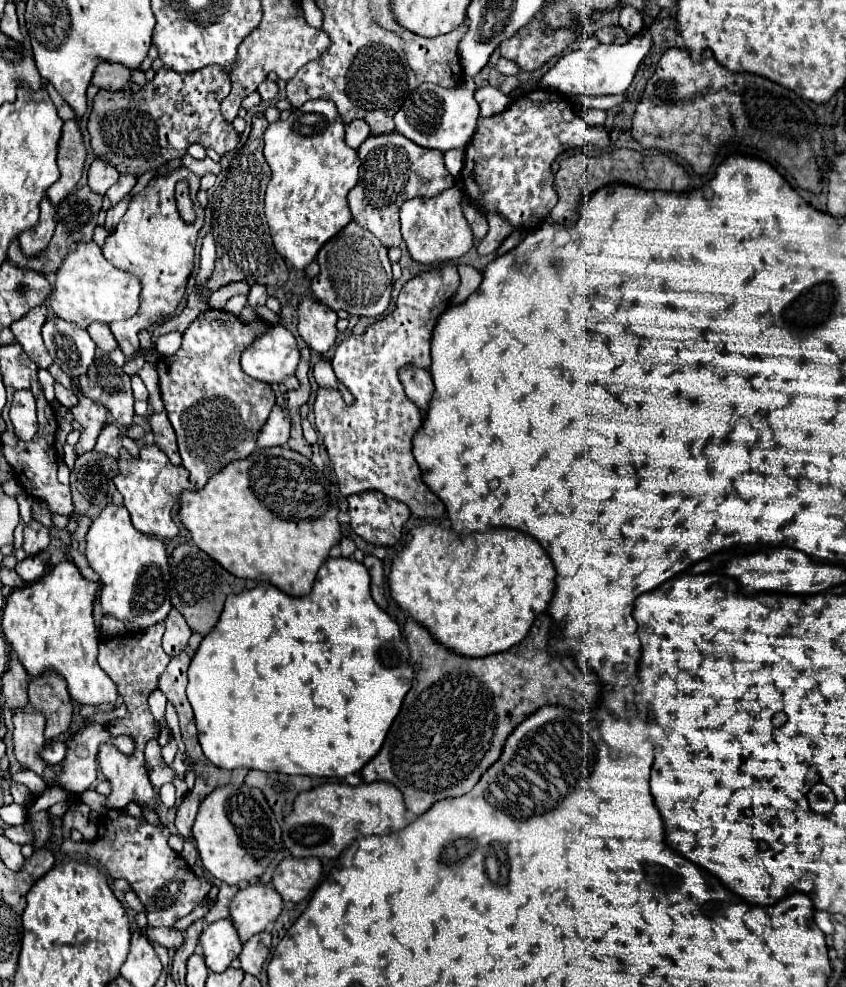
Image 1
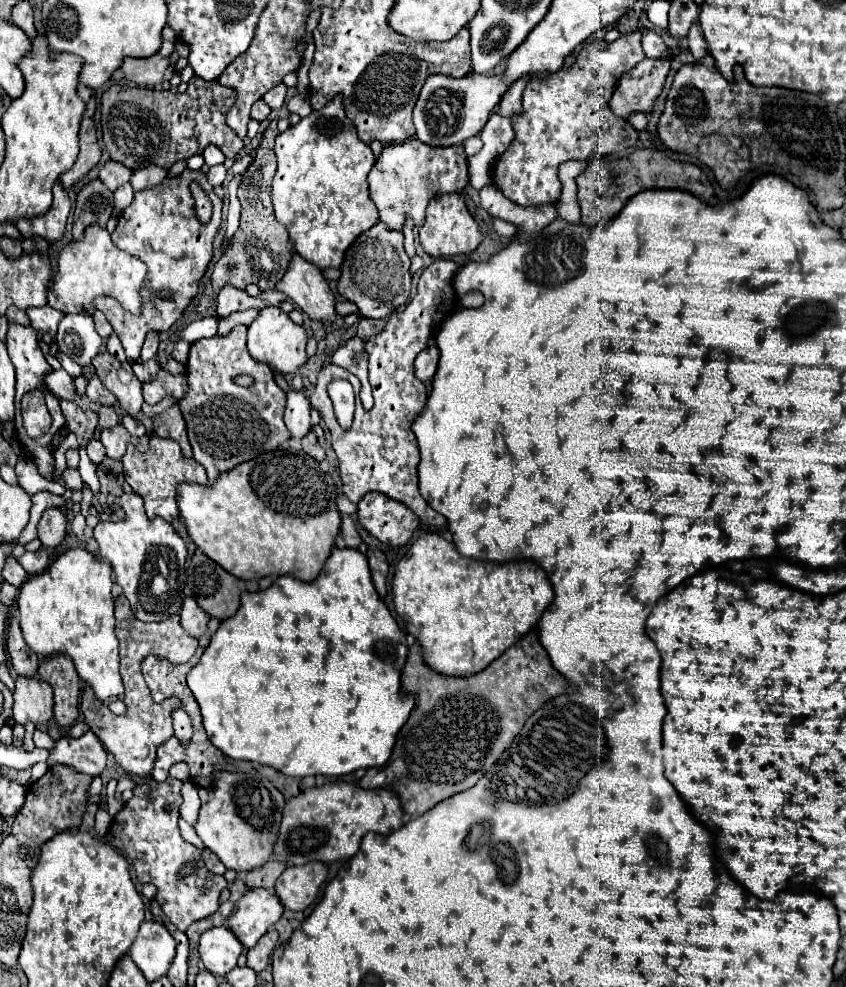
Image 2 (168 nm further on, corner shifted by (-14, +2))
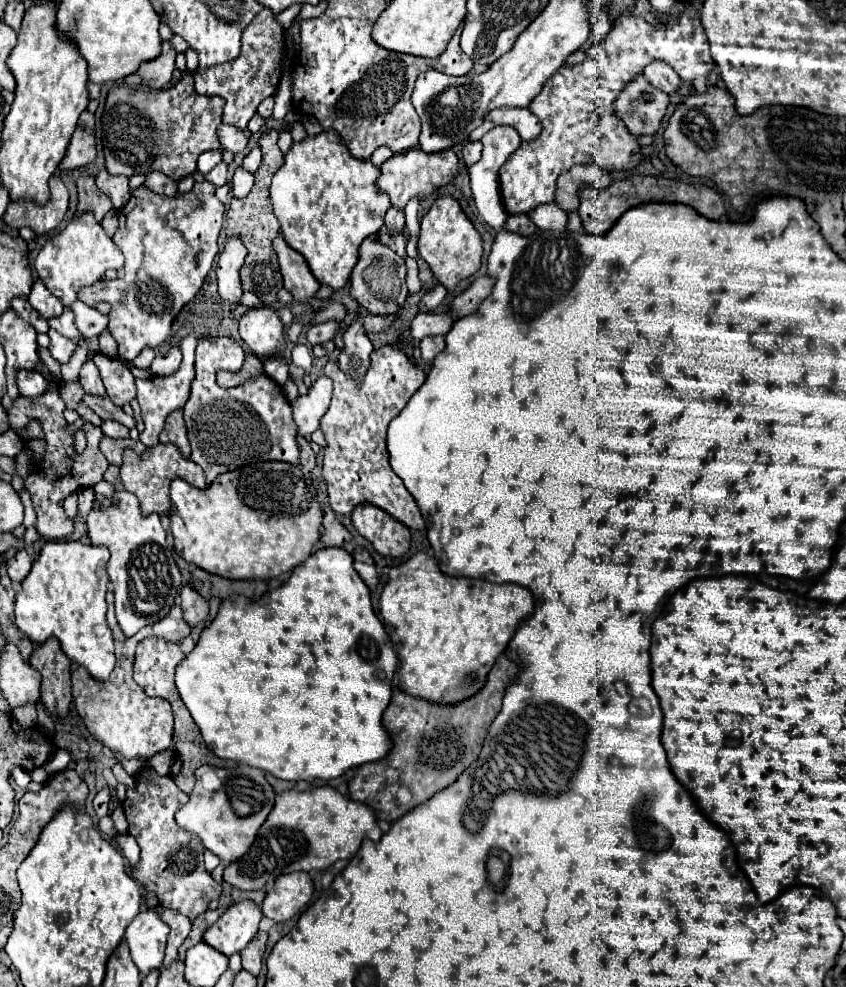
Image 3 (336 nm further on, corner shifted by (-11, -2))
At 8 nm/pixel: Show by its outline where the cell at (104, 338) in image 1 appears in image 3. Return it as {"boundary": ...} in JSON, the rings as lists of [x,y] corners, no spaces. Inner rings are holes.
{"boundary":[[[75,302],[71,306],[73,314],[75,314],[75,322],[77,322],[77,328],[81,330],[81,334],[85,338],[93,338],[93,336],[99,336],[105,328],[107,328],[107,316],[103,316],[101,312],[97,312],[95,308],[83,304],[83,302]]]}

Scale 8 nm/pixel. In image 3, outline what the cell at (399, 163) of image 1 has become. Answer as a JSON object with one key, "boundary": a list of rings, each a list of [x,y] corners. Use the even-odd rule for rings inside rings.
{"boundary":[[[419,148],[405,150],[399,154],[393,154],[383,166],[381,166],[381,176],[377,178],[377,188],[381,194],[387,194],[391,204],[397,208],[405,208],[409,200],[423,200],[431,198],[441,186],[447,186],[449,182],[455,180],[459,174],[459,158],[453,150],[441,150],[435,154],[421,152]]]}

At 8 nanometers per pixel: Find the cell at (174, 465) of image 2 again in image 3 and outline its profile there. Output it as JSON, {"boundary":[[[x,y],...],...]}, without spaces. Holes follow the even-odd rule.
{"boundary":[[[157,444],[147,448],[143,454],[135,454],[133,450],[125,450],[123,452],[123,466],[121,466],[121,482],[123,488],[133,492],[139,498],[141,504],[141,512],[143,516],[151,516],[155,514],[169,514],[167,502],[169,502],[169,484],[181,478],[185,482],[189,482],[195,488],[205,488],[205,474],[201,472],[201,466],[193,464],[191,460],[183,458],[181,452],[177,450],[177,446],[173,444]]]}

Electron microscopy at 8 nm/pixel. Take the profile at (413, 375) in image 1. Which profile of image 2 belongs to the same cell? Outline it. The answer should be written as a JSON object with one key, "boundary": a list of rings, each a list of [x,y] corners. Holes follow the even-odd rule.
{"boundary":[[[430,344],[428,348],[424,348],[418,354],[414,366],[416,366],[416,378],[422,380],[422,382],[430,382],[436,374],[436,368],[438,368],[438,348],[436,348],[436,344]]]}

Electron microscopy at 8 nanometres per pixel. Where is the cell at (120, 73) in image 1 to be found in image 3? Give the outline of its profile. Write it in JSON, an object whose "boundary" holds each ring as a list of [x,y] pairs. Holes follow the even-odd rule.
{"boundary":[[[163,42],[163,52],[137,68],[137,74],[141,76],[143,84],[157,90],[165,88],[171,82],[171,74],[175,70],[175,54],[177,52],[171,48],[171,44]]]}

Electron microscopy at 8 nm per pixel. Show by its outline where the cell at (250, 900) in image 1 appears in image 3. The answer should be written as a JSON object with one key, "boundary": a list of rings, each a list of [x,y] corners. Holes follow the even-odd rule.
{"boundary":[[[253,900],[237,902],[229,906],[225,914],[205,932],[203,942],[225,956],[241,952],[257,936],[261,918],[263,912]]]}

